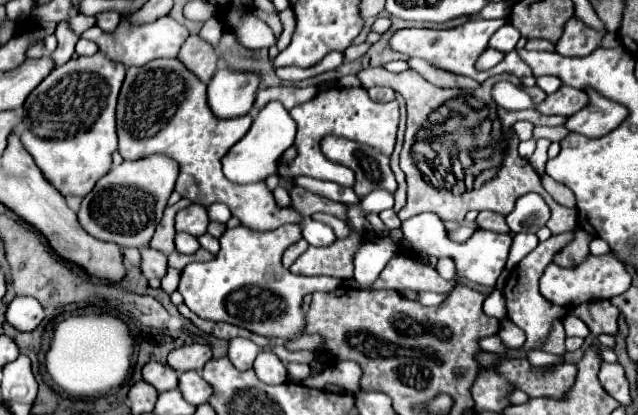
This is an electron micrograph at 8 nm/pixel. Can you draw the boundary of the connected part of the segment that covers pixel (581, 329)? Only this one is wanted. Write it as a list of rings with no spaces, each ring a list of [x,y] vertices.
[[[566,315],[562,323],[564,323],[564,329],[566,329],[568,337],[586,337],[590,333],[586,323],[582,319],[578,319],[576,315]]]

